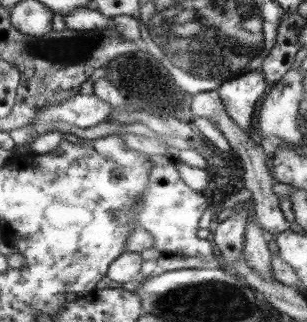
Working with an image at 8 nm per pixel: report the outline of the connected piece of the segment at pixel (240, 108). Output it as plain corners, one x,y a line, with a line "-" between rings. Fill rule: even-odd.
261,69
244,71
230,81
223,82
215,92
231,121
238,129
253,136
253,124
251,125
254,107
264,99
268,91
268,84
264,81

